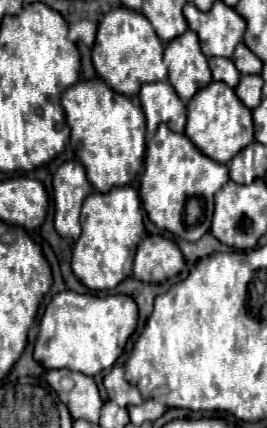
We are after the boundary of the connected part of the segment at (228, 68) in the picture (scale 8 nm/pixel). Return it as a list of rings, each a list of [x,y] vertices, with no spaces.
[[[209,59],[209,67],[213,71],[213,81],[223,81],[229,87],[235,87],[241,77],[231,59]]]

